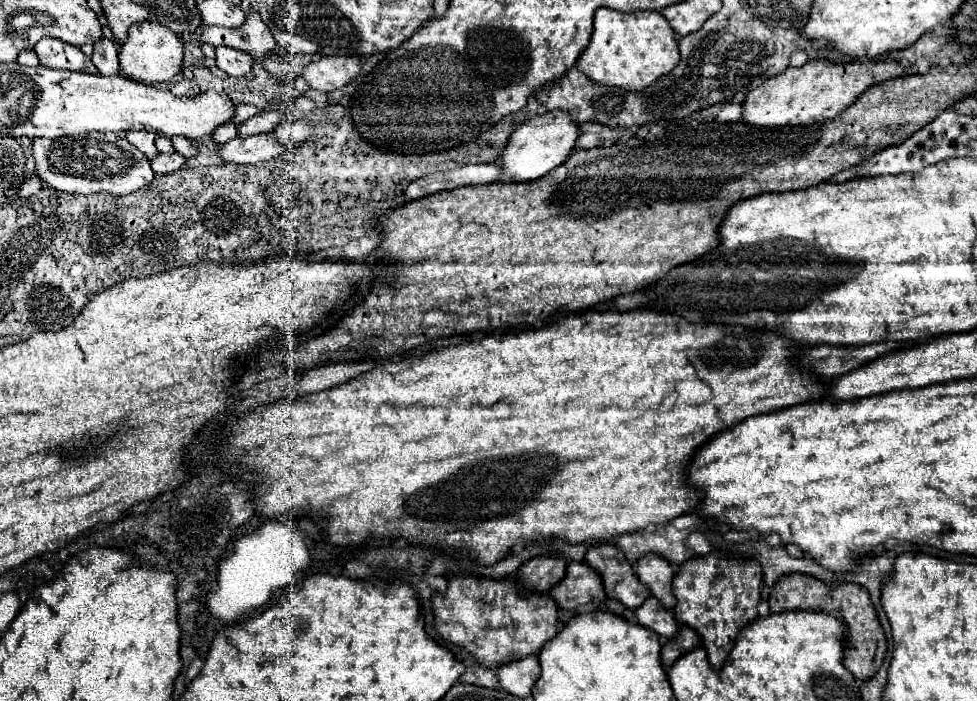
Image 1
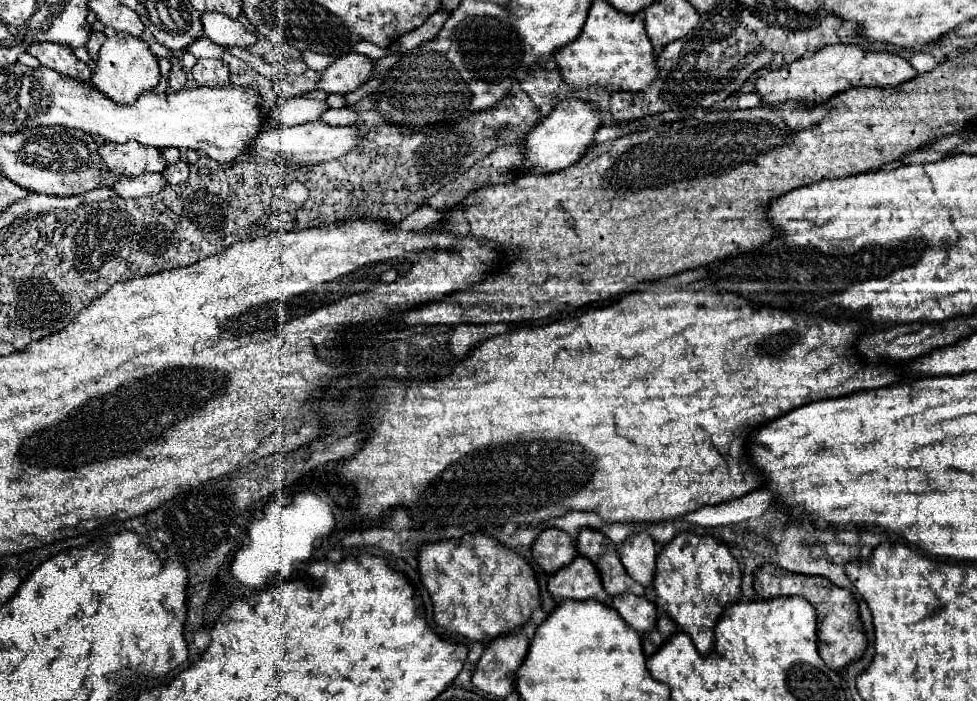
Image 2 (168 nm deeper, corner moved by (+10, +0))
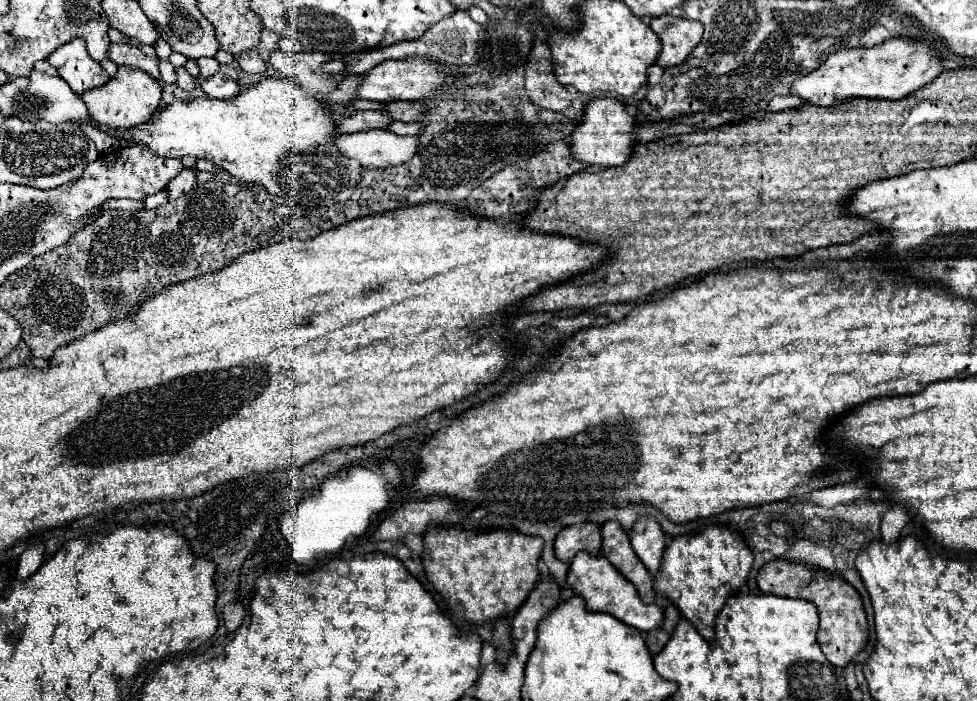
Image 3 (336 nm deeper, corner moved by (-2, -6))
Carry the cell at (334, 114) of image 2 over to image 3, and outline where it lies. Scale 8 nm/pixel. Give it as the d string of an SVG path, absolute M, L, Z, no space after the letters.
M392 121L388 131L396 133L396 135L416 135L420 133L420 125L416 123L402 123L402 121Z

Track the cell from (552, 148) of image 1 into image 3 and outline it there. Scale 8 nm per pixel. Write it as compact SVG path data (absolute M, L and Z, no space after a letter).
M596 97L592 101L586 103L584 107L584 117L582 121L574 127L572 135L570 135L570 151L572 157L590 165L590 167L600 167L600 169L608 169L608 167L616 167L622 165L624 161L628 161L630 151L636 143L634 139L634 117L630 117L626 113L626 107L612 97Z

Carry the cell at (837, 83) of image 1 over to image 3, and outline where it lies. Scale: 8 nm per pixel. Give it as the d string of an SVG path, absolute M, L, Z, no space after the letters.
M890 37L872 49L840 49L832 53L818 69L818 75L822 77L818 95L808 101L812 105L834 105L840 99L850 99L850 97L896 101L928 85L940 73L942 73L940 57L936 55L936 51L930 47L928 41Z

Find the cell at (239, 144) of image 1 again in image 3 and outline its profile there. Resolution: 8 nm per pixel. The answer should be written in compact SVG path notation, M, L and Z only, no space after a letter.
M358 131L358 133L340 133L332 141L340 155L360 161L364 167L394 167L412 159L418 147L418 139L400 137L390 131Z

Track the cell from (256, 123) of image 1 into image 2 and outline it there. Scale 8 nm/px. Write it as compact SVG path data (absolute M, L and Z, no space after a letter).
M294 97L294 99L286 101L284 105L276 107L268 115L266 129L268 127L278 127L278 125L302 125L302 123L318 121L324 111L328 111L326 101L306 99L306 97Z

